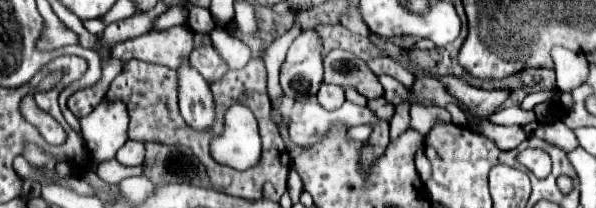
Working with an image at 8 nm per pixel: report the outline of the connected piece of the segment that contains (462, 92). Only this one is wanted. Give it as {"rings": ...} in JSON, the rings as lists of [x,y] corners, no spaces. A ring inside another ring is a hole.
{"rings":[[[441,76],[439,80],[443,80],[447,90],[469,108],[471,116],[483,118],[483,120],[487,118],[487,114],[491,114],[495,108],[499,108],[511,96],[509,90],[485,90],[485,88],[471,86],[453,76]]]}

